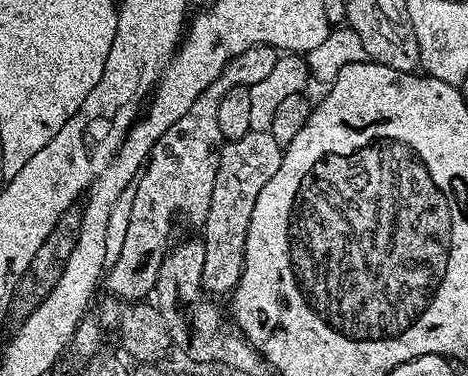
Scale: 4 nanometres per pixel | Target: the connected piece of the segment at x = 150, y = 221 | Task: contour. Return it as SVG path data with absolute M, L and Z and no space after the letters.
M268 45L240 51L240 55L229 61L224 71L220 71L216 80L201 93L196 103L188 107L186 114L176 119L176 123L172 123L164 135L160 135L133 184L135 195L120 255L109 262L104 273L104 289L106 285L105 292L109 296L135 303L149 298L156 287L160 267L172 248L170 236L174 233L174 217L195 217L202 221L209 213L211 216L216 201L213 188L216 187L218 154L224 144L220 123L216 120L216 107L220 107L220 99L224 99L232 87L249 87L267 78L279 56L279 50Z

